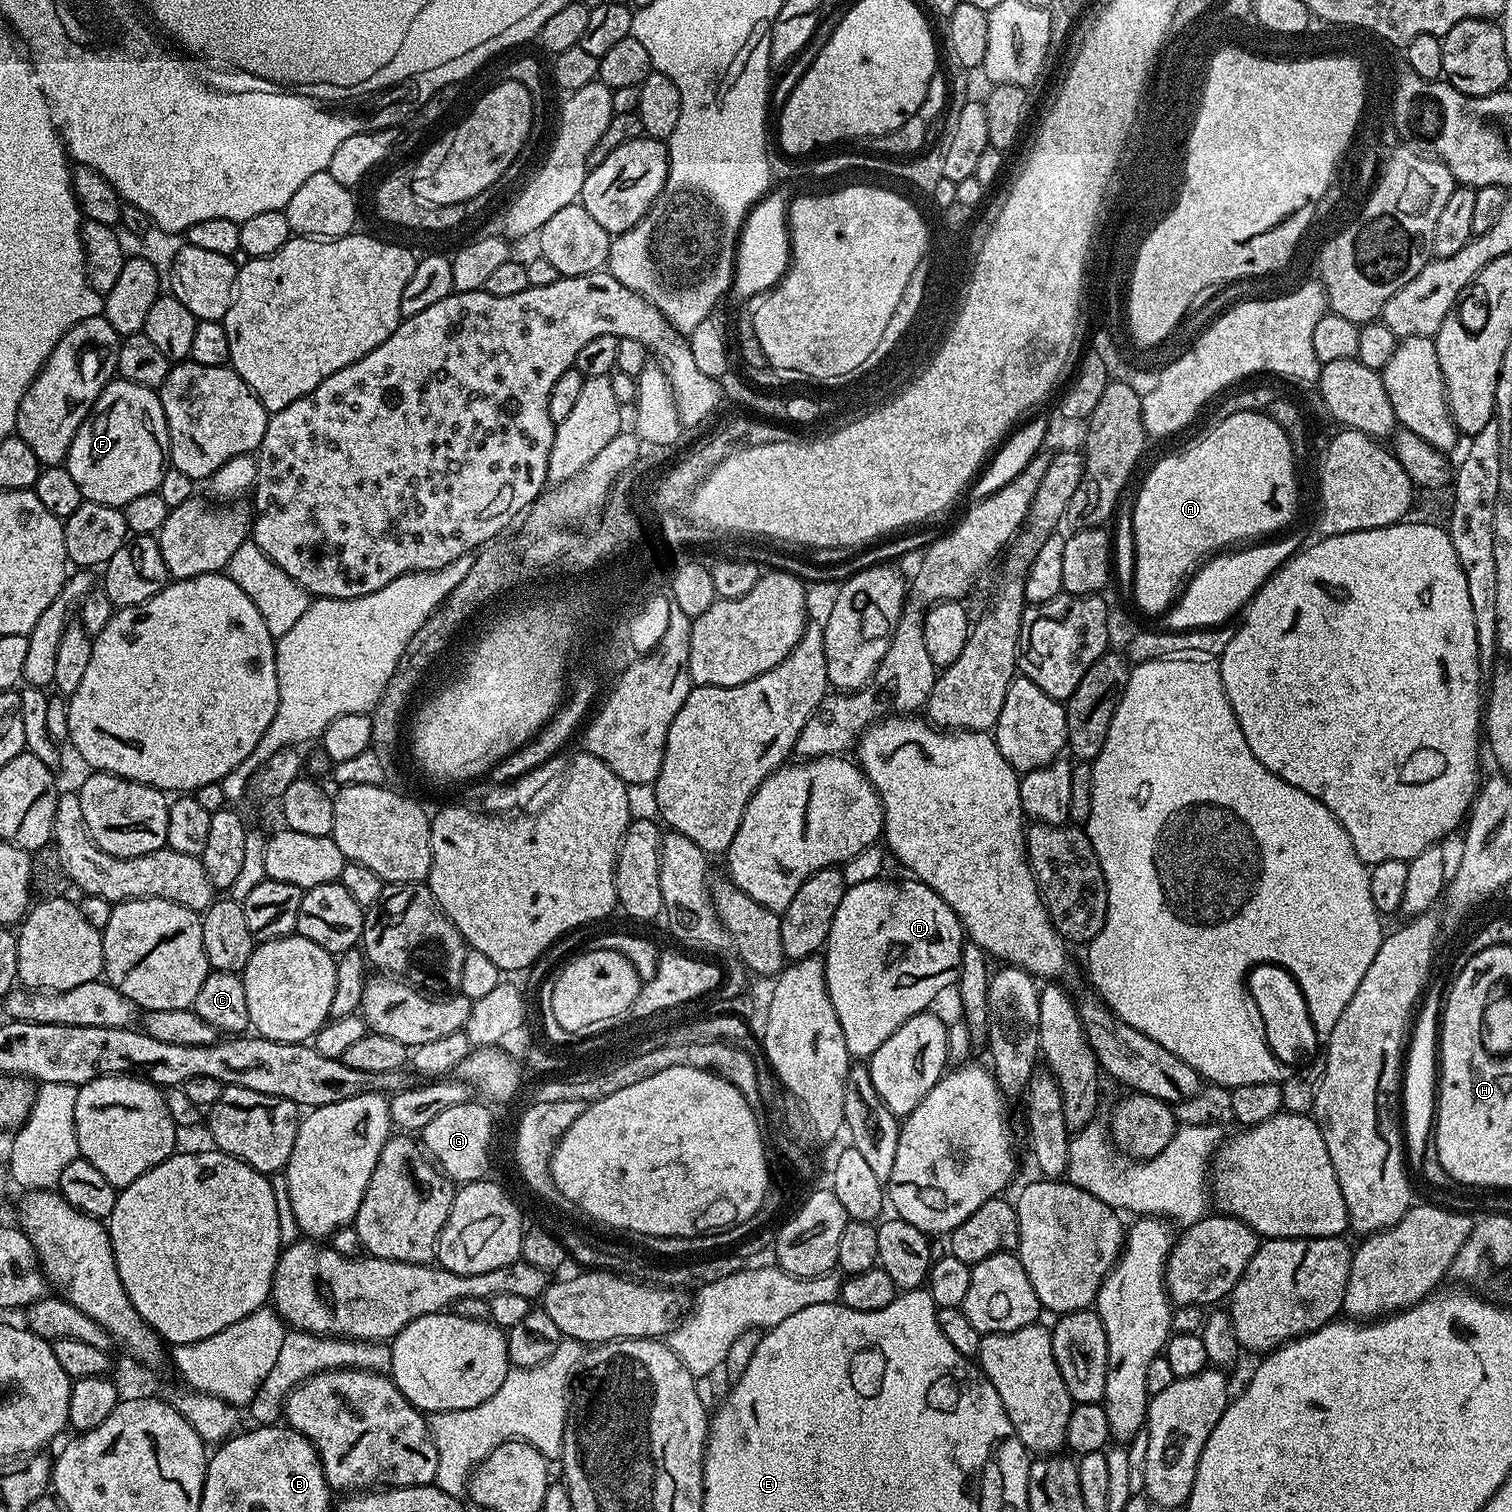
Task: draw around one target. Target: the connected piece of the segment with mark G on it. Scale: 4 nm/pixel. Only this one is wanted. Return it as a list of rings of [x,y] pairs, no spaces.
[[[469,1098],[462,1106],[450,1106],[433,1118],[422,1133],[422,1148],[438,1165],[441,1172],[457,1185],[485,1179],[488,1168],[488,1143],[492,1140],[492,1116],[475,1099]]]

